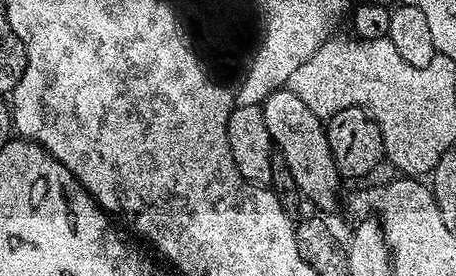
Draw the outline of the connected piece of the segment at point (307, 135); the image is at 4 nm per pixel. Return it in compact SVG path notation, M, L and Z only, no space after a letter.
M277 88L262 103L264 112L264 123L267 124L268 134L272 136L272 140L276 149L280 152L279 158L285 161L285 166L289 169L289 174L293 177L293 182L318 206L321 210L333 210L337 206L337 182L339 183L339 175L337 173L337 165L331 156L331 148L329 142L328 129L324 121L311 111L311 108L304 104L301 97L295 95L288 88Z

